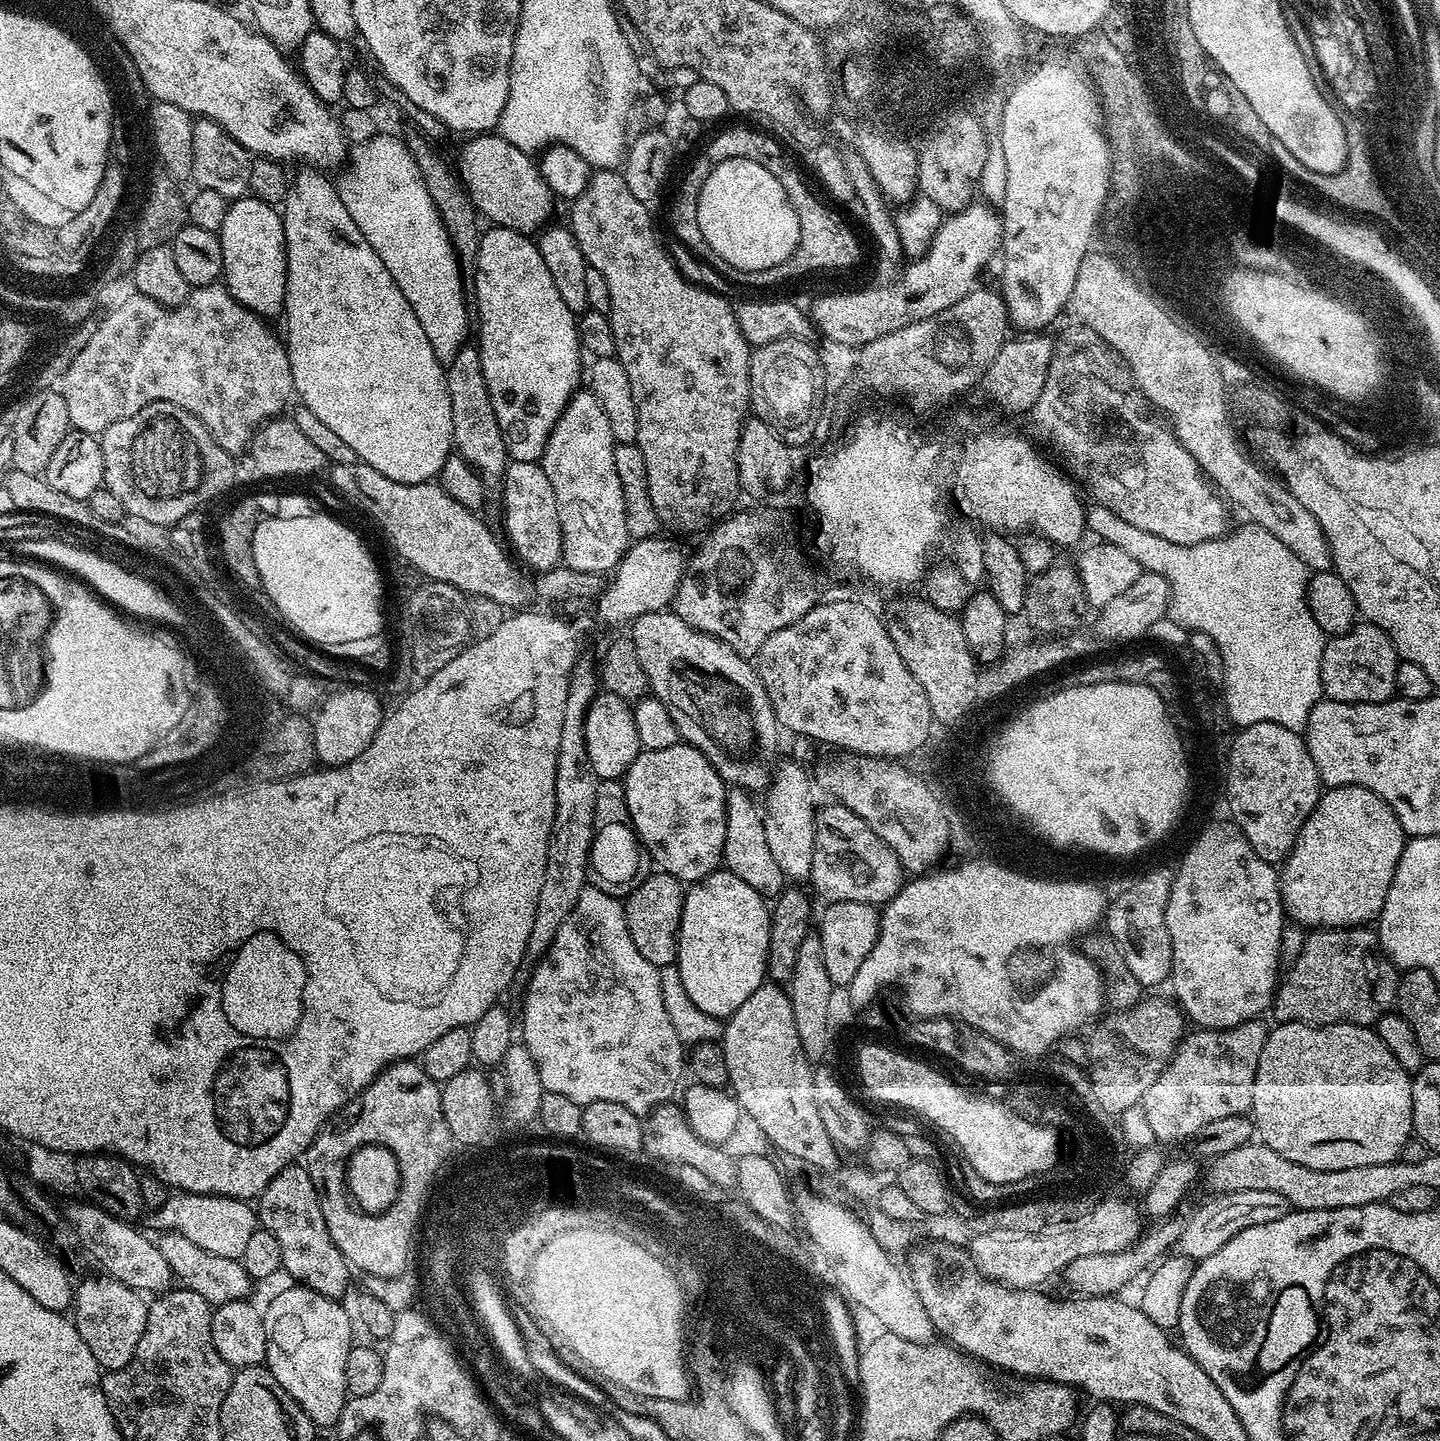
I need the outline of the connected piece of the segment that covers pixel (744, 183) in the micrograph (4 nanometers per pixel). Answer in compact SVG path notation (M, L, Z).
M730 158L711 165L709 176L698 195L698 226L714 253L723 262L730 262L730 266L742 271L766 270L767 267L778 266L790 258L799 242L798 214L787 201L782 183L764 166L747 158Z

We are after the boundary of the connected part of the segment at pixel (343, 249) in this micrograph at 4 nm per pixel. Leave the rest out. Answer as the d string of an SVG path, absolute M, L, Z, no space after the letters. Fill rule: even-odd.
M312 166L301 167L297 176L291 177L288 192L282 201L282 219L284 221L284 252L288 256L288 277L286 278L286 294L284 295L284 310L282 320L288 323L288 336L286 335L286 347L288 349L288 361L292 371L292 386L295 395L300 396L299 403L309 408L350 450L354 450L357 461L361 464L374 466L378 474L386 474L394 482L403 484L426 484L437 479L442 466L447 462L449 456L453 455L454 445L452 435L454 434L454 422L450 414L450 394L448 393L448 378L445 365L434 358L434 346L430 346L426 338L426 330L422 330L422 322L418 322L418 314L410 310L410 302L406 302L406 294L390 278L390 270L382 263L382 258L374 254L374 246L366 242L362 230L354 226L354 218L350 218L350 210L340 197L339 187L327 180L323 171Z

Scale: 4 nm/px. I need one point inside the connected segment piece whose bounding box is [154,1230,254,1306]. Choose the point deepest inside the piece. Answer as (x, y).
(219, 1280)

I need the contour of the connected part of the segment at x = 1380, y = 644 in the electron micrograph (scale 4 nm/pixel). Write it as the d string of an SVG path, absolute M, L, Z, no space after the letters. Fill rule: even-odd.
M1357 622L1346 634L1333 636L1322 654L1324 696L1351 704L1384 704L1397 695L1396 671L1400 660L1394 642L1377 624Z

